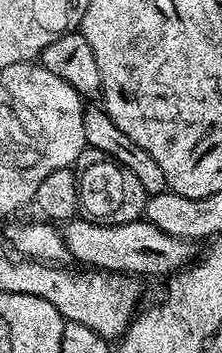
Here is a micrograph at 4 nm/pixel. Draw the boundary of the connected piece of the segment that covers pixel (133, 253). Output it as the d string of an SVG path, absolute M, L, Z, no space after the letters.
M75 218L61 225L62 240L67 253L90 270L125 274L135 278L142 276L169 277L187 267L195 259L195 245L189 240L172 238L162 230L156 230L146 219L123 224L97 224L95 220Z

